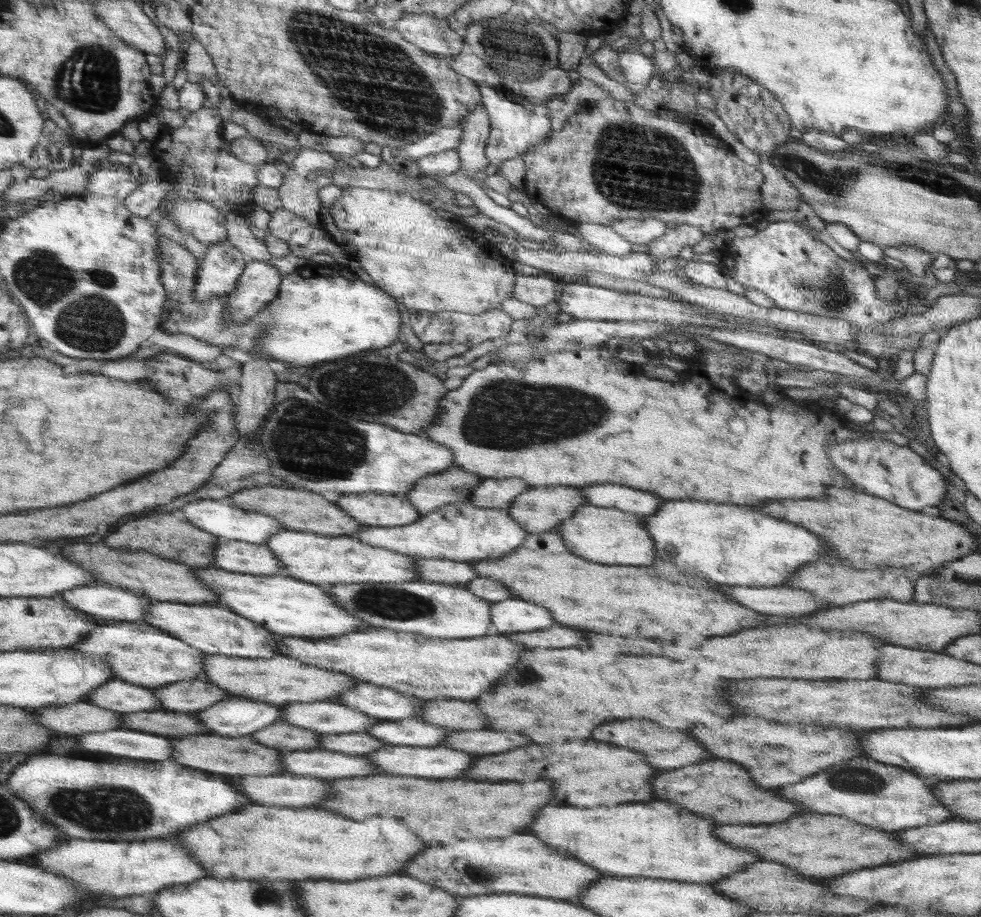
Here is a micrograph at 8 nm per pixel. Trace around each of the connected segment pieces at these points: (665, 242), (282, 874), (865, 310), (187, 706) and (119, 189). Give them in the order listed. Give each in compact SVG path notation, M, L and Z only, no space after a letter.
M689 224L677 225L668 229L666 234L646 243L643 249L656 261L665 261L667 258L678 256L685 246L694 246L703 239L704 233Z
M256 803L248 804L246 812L236 812L232 816L224 816L222 820L212 820L210 824L204 824L202 828L190 828L184 834L180 834L182 840L186 840L186 844L190 844L190 848L194 848L194 852L198 852L198 856L202 856L202 862L206 862L206 866L210 868L210 872L214 872L214 876L218 878L270 878L270 880L278 880L278 878L286 878L286 880L306 880L300 876L320 876L320 878L328 878L328 880L364 880L364 878L372 878L372 876L386 876L386 874L398 874L398 870L402 872L402 868L424 848L428 848L428 844L416 836L414 832L408 830L408 824L400 818L384 818L384 816L376 816L370 818L366 822L356 822L350 820L346 816L334 814L334 812L326 812L326 810L318 810L318 807L281 807L258 805Z
M786 220L768 223L766 229L756 231L751 237L735 237L731 242L731 247L726 251L734 256L737 265L735 270L725 269L724 274L732 278L734 282L742 284L744 288L754 288L760 290L774 300L776 308L782 310L794 310L802 314L814 314L814 316L826 316L826 318L842 319L854 326L858 326L856 337L853 338L853 348L860 348L868 354L876 357L896 359L904 350L920 346L924 333L914 331L908 335L886 335L882 333L882 326L890 324L892 320L898 320L902 316L908 316L910 310L902 306L902 302L886 302L878 296L876 279L866 269L858 263L848 262L837 255L828 245L816 239L812 234L812 229L807 223L796 223L796 221Z
M201 678L192 682L188 680L182 684L172 684L166 688L156 688L156 695L158 694L162 694L162 700L166 700L166 706L161 710L185 713L198 713L233 696L228 689L212 682L202 682Z
M108 160L100 165L100 169L90 175L88 193L110 197L120 197L125 201L132 196L144 182L134 177L130 165L116 164Z

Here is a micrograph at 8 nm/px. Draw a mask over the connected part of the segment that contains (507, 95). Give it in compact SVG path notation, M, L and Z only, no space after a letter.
M481 84L482 100L484 109L489 117L490 134L485 148L485 156L489 166L487 171L491 174L499 172L504 160L518 156L524 156L530 146L540 144L546 139L546 132L550 132L547 108L544 103L534 103L524 96L503 88L487 87Z

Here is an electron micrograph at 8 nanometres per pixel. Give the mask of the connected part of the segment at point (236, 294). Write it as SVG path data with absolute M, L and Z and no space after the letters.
M264 260L251 261L245 266L241 278L230 293L232 306L226 314L230 323L246 323L268 302L277 298L281 288L282 274L278 267Z

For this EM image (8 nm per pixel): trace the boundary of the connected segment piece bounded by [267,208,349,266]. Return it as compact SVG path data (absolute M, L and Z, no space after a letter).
M284 208L272 211L267 230L272 236L284 240L293 256L309 260L314 254L323 251L330 254L339 264L348 264L347 252L336 246L324 226L316 227L294 212Z

